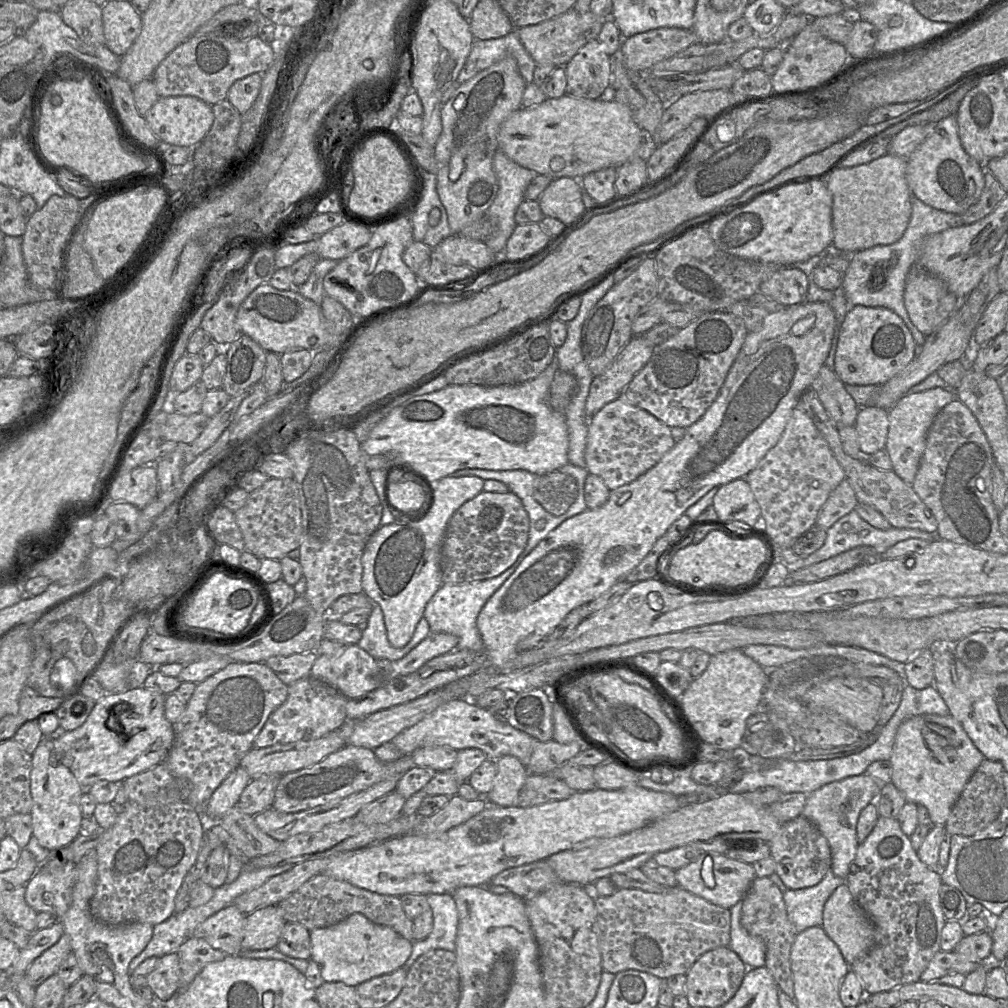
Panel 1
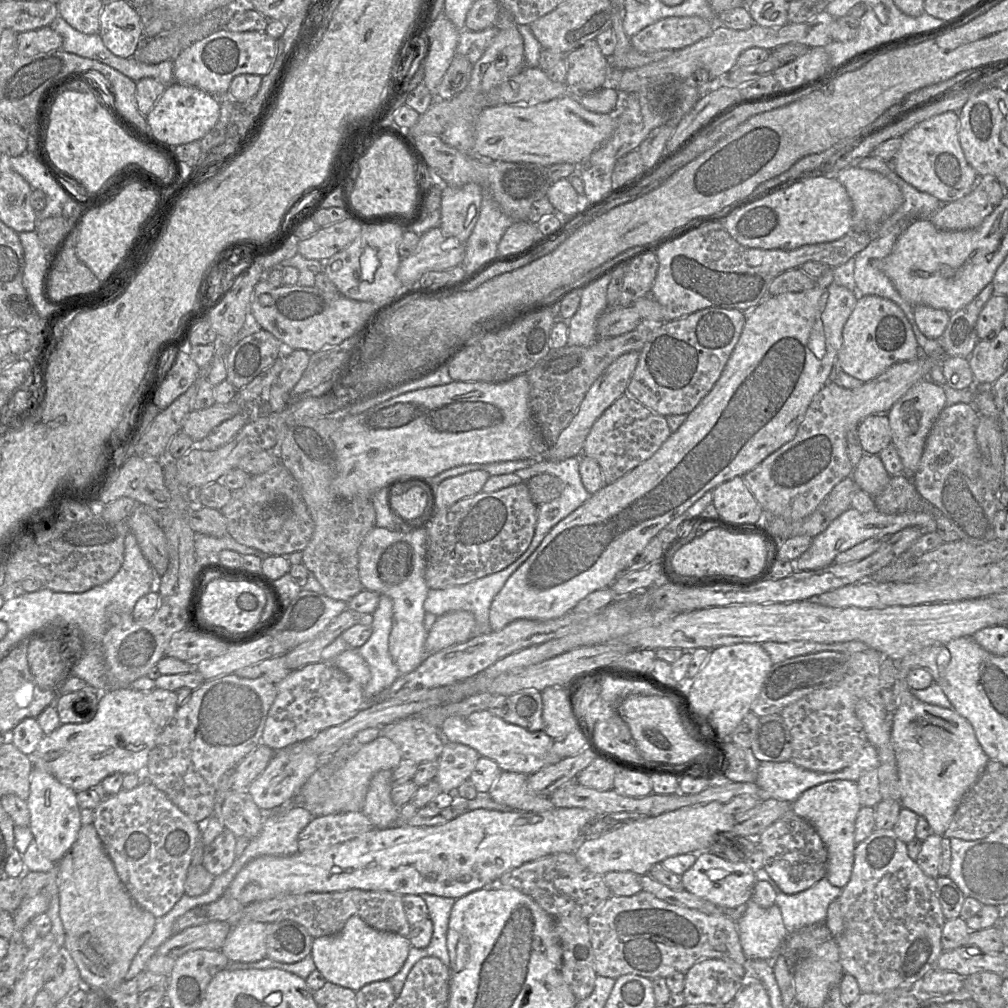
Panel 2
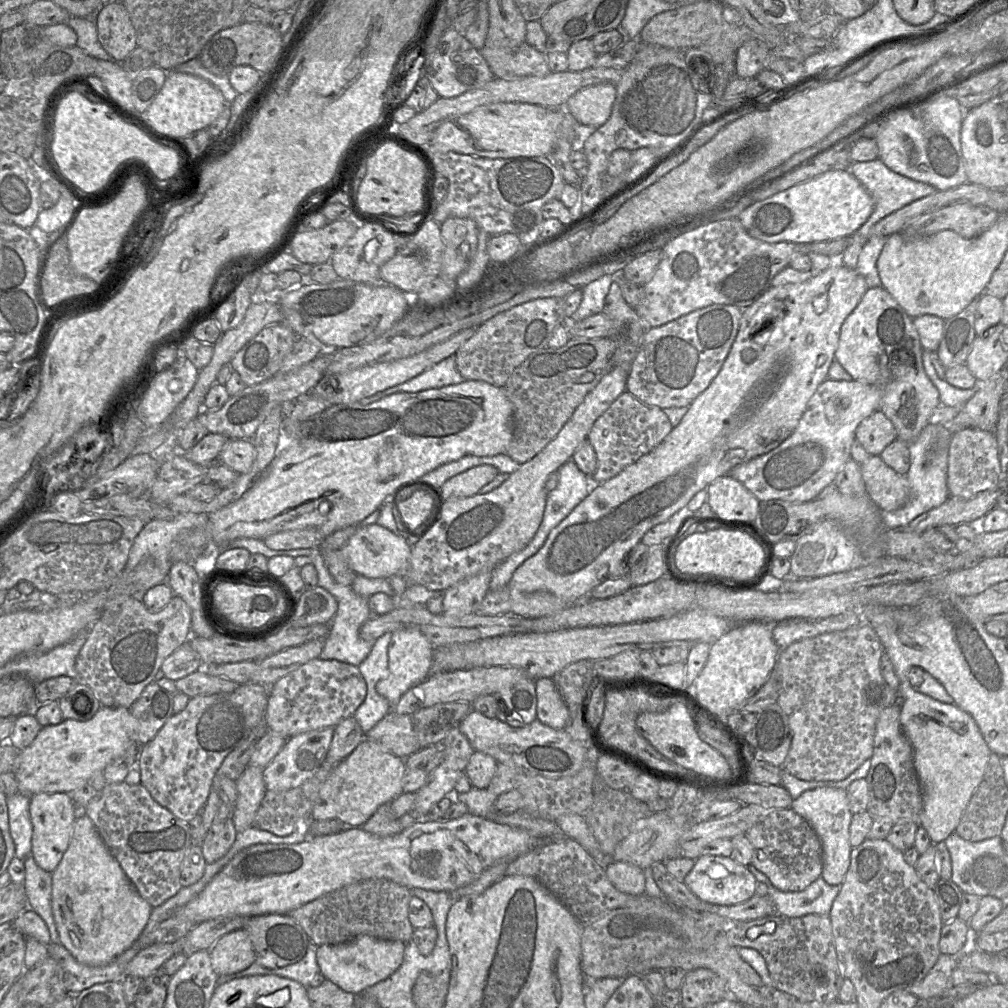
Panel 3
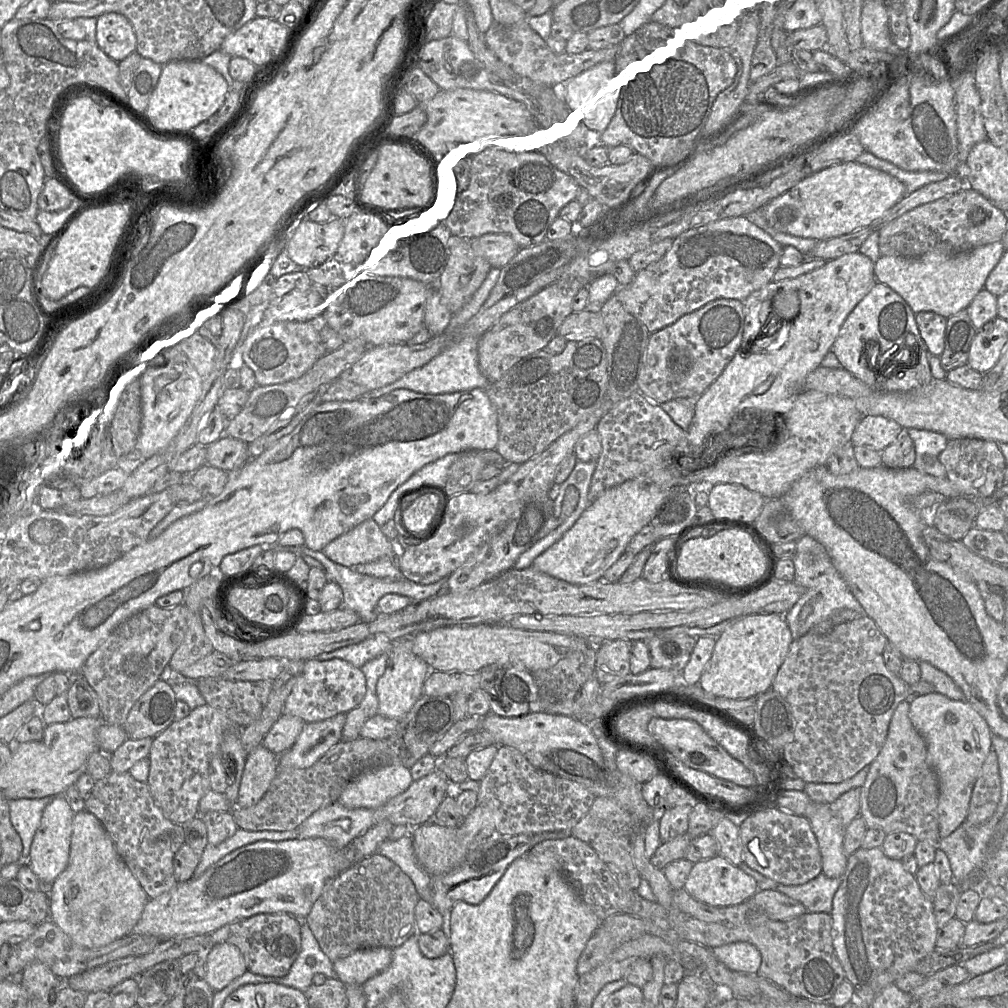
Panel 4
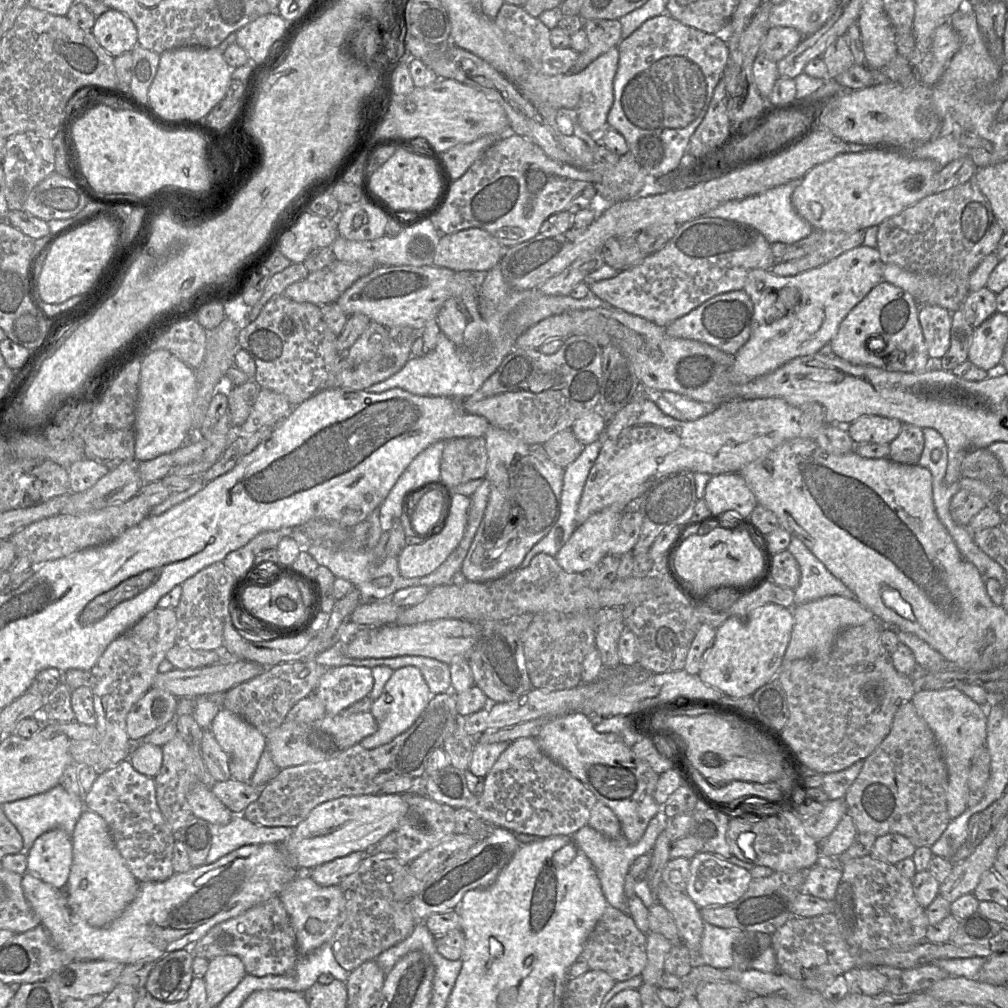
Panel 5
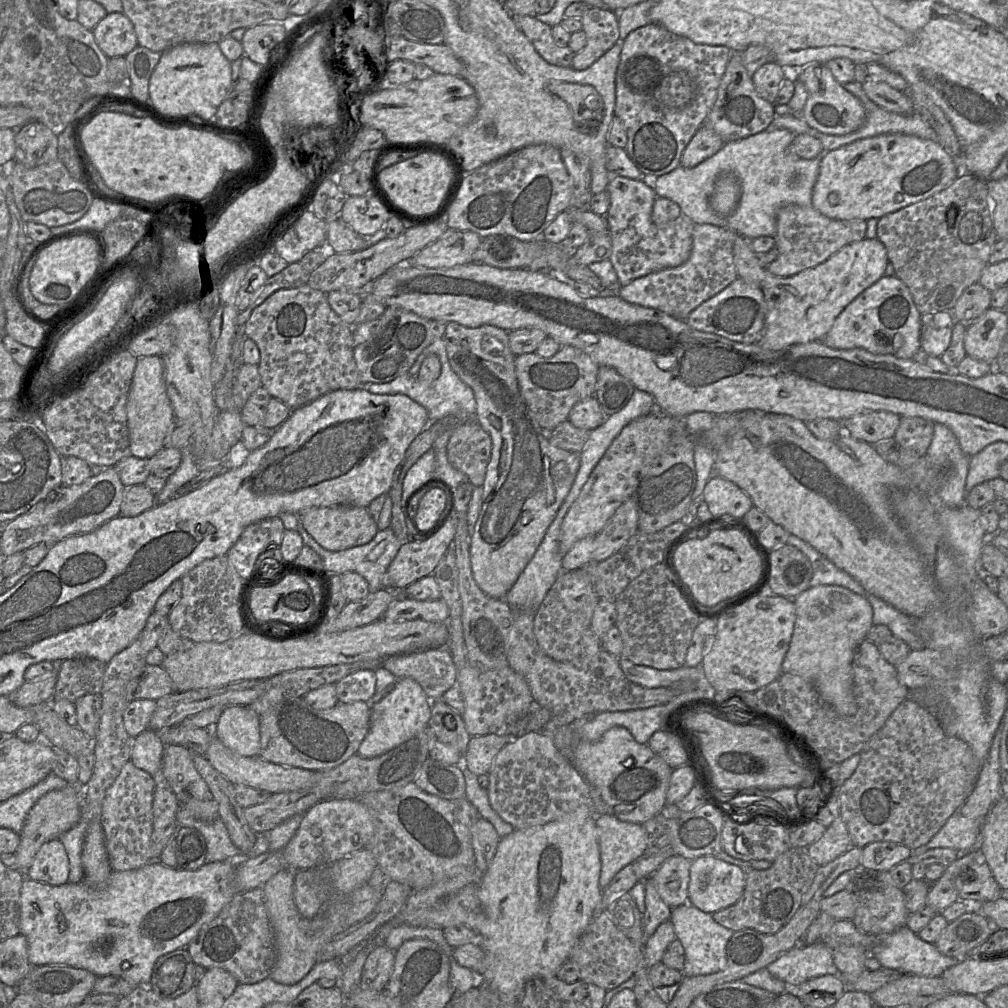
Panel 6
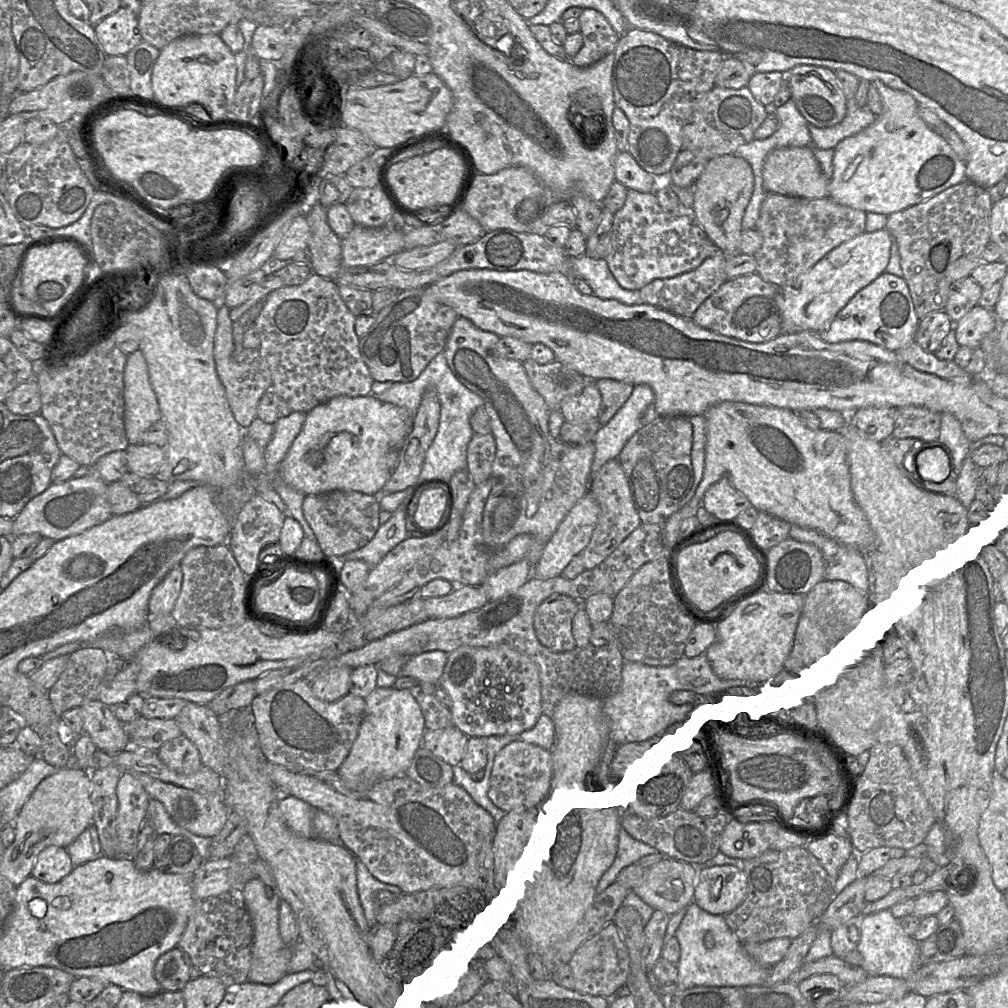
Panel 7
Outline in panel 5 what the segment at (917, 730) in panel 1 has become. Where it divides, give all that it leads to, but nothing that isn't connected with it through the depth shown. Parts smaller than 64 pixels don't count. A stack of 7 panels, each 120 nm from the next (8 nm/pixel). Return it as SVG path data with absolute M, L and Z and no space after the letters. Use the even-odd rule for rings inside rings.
M957 688L916 691L912 697L918 715L928 724L938 743L948 771L947 807L950 819L960 816L967 808L968 779L972 759L981 747L986 746L987 711Z

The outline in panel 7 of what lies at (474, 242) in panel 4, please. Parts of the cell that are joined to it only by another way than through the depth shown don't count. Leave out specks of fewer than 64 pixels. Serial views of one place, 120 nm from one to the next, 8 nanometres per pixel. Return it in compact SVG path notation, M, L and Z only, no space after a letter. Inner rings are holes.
M443 241L429 246L418 246L413 249L404 249L395 254L390 260L401 269L418 269L432 267L448 258L457 245Z

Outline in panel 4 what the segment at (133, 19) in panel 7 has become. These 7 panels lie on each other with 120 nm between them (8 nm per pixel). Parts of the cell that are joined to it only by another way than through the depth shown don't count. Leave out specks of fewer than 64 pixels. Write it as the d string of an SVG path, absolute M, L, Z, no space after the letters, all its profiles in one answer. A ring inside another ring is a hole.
M108 12L97 17L96 44L118 63L136 52L136 35L125 16Z

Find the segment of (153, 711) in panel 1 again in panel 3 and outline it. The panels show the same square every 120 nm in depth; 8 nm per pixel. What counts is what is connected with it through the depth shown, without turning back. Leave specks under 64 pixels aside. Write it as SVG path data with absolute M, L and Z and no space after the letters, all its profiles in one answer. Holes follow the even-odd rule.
M101 706L87 721L65 719L57 725L44 726L28 747L19 750L14 773L18 791L29 796L58 792L70 794L130 748L141 746L134 742L134 718L129 708Z

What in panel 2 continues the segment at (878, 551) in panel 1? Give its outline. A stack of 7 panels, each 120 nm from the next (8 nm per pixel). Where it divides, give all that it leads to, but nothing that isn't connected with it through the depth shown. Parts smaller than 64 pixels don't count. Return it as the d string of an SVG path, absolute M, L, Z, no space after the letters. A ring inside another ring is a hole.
M850 507L834 519L823 532L813 537L810 547L794 561L795 570L817 570L827 567L833 564L838 554L867 539L874 537L885 538L911 526L919 527L922 534L936 532L937 530L936 522L929 512L907 511L900 514L887 515L878 510L861 513Z

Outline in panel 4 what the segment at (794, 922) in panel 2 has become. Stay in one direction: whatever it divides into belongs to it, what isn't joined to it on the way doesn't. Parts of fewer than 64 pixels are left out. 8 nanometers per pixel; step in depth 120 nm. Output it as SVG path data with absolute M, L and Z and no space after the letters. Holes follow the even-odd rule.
M823 872L801 885L778 884L776 890L799 901L807 912L832 912L833 897L841 884L841 878L829 878Z

